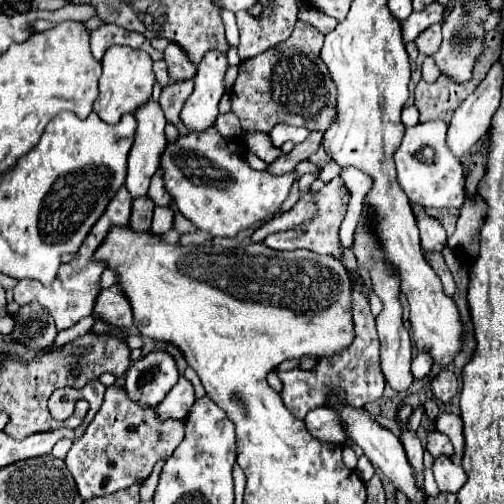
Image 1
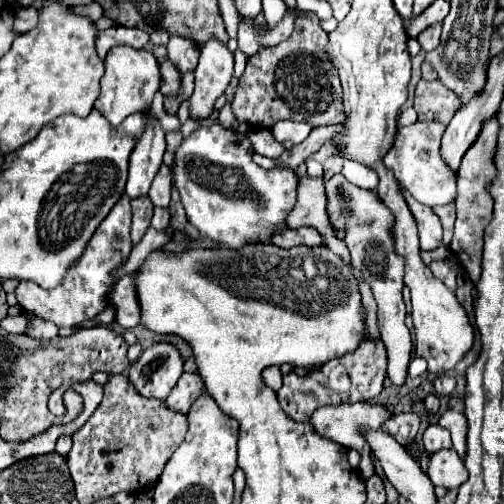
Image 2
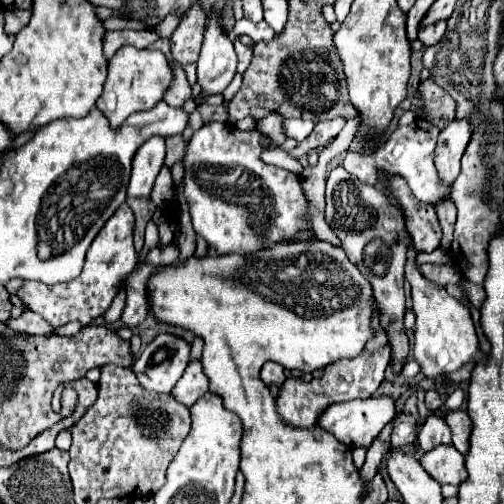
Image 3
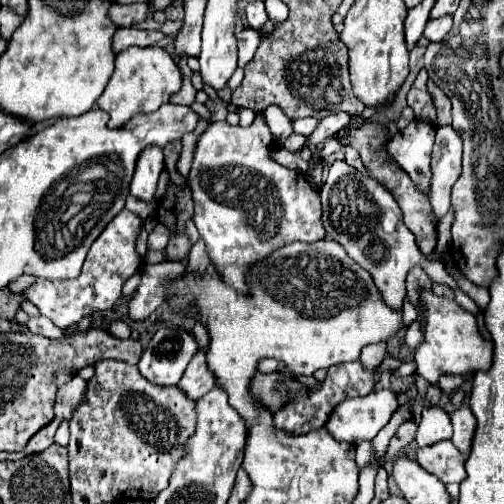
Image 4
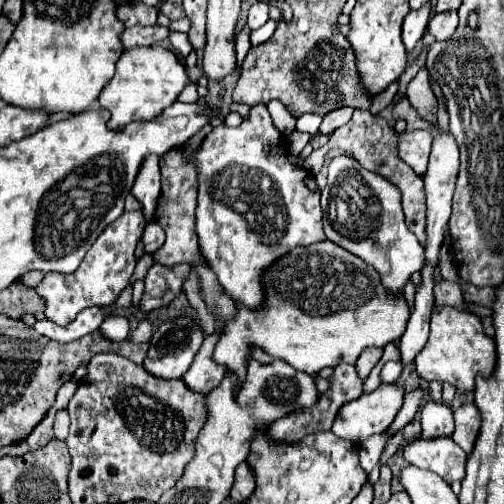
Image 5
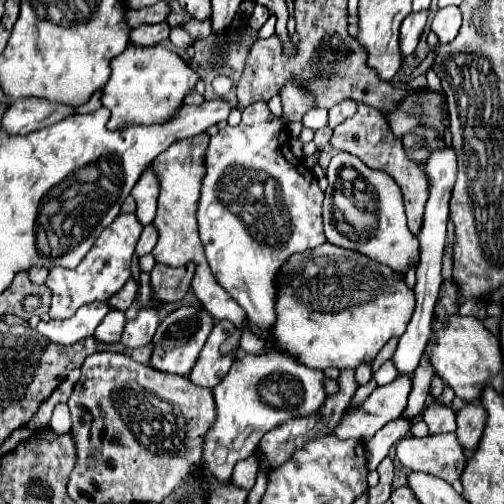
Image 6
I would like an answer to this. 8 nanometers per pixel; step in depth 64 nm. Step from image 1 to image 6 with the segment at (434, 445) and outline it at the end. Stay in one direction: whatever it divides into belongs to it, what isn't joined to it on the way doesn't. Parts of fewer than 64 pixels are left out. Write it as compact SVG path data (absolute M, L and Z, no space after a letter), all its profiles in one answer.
M436 402L428 404L422 412L422 418L428 424L430 434L454 432L456 430L456 414L448 406L442 406L442 404L436 404Z

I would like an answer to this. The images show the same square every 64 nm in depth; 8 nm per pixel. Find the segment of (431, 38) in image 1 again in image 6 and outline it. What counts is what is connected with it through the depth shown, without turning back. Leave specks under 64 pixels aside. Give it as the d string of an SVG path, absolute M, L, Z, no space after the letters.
M446 6L440 8L438 14L432 20L432 30L438 34L440 44L448 44L454 40L456 32L460 30L460 8L458 6Z

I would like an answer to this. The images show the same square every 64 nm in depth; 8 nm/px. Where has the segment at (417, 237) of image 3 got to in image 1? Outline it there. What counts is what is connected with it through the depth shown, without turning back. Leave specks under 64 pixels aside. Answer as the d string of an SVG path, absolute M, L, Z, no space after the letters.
M412 204L412 210L418 220L422 248L428 252L442 252L442 248L446 246L446 232L444 232L442 224L434 216L426 214L424 206L420 206L420 204Z

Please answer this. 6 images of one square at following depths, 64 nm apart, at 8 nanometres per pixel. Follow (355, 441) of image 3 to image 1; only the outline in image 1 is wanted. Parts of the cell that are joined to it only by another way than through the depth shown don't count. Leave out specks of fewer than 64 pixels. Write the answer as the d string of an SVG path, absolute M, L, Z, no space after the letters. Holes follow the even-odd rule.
M322 406L322 408L308 412L304 422L306 422L308 432L322 442L332 442L332 444L340 444L340 446L352 444L350 436L346 434L346 430L342 426L340 414L336 414L336 410L330 406ZM362 455L358 459L356 472L364 482L368 482L374 476L375 468L370 460L365 455Z

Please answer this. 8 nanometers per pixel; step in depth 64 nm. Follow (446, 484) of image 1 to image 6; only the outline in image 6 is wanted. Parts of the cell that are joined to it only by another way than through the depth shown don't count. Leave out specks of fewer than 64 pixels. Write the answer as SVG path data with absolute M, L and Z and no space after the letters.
M430 434L426 438L406 436L396 444L398 460L414 470L426 472L446 482L454 482L462 476L466 466L466 456L456 444L456 434Z

